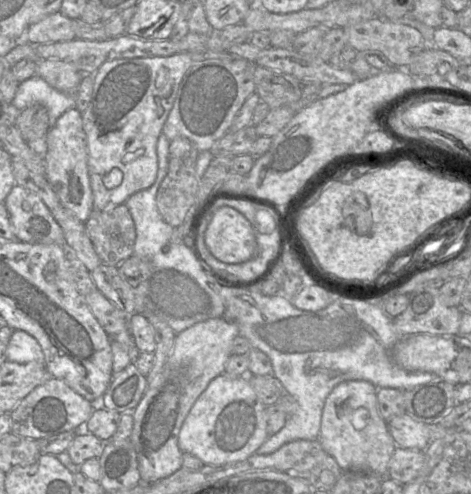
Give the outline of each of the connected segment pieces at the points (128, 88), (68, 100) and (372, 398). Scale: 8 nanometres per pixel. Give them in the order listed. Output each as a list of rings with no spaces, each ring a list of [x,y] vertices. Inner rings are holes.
[[[183,52],[171,56],[115,59],[97,69],[90,101],[81,112],[93,211],[124,204],[132,194],[154,183],[158,170],[157,140],[178,87],[193,65],[189,52]],[[114,168],[121,170],[122,181],[115,188],[107,188],[104,176]]]
[[[36,75],[19,84],[15,97],[11,101],[19,111],[34,104],[44,106],[48,112],[50,127],[61,114],[75,108],[75,102],[75,95],[56,90]]]
[[[349,380],[336,385],[327,396],[318,440],[344,471],[370,472],[387,477],[396,444],[377,404],[378,388],[369,381]]]

